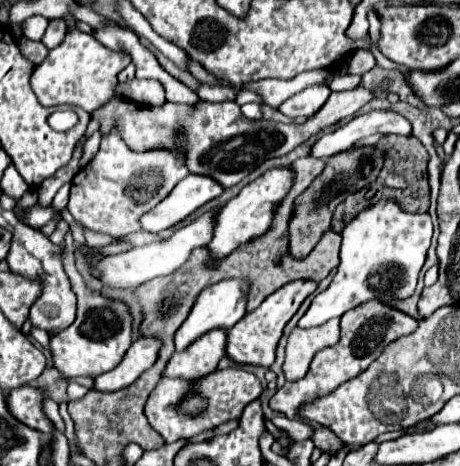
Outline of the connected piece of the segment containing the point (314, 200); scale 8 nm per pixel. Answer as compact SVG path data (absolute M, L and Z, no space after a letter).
M373 146L351 148L343 154L331 156L321 176L317 176L311 182L311 186L297 198L293 206L293 218L289 222L289 254L297 260L305 258L315 248L315 244L323 238L325 230L331 226L335 208L345 200L345 196L361 190L363 184L375 182L381 172L381 166L383 166L383 152Z

